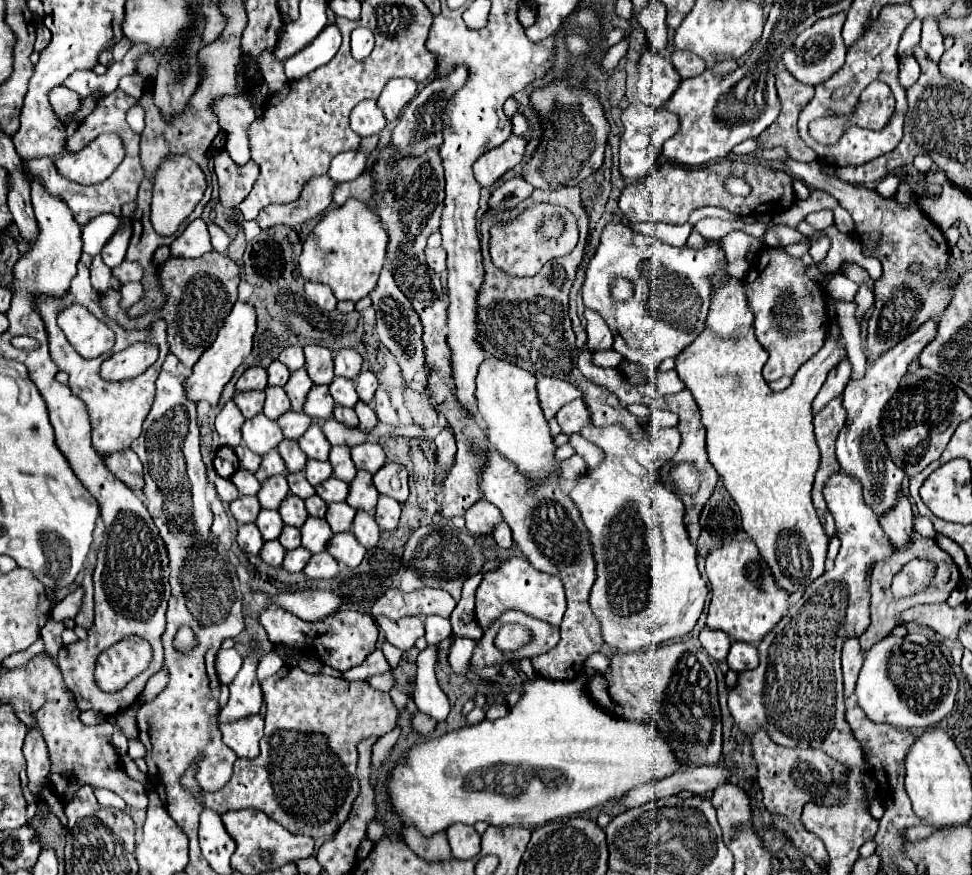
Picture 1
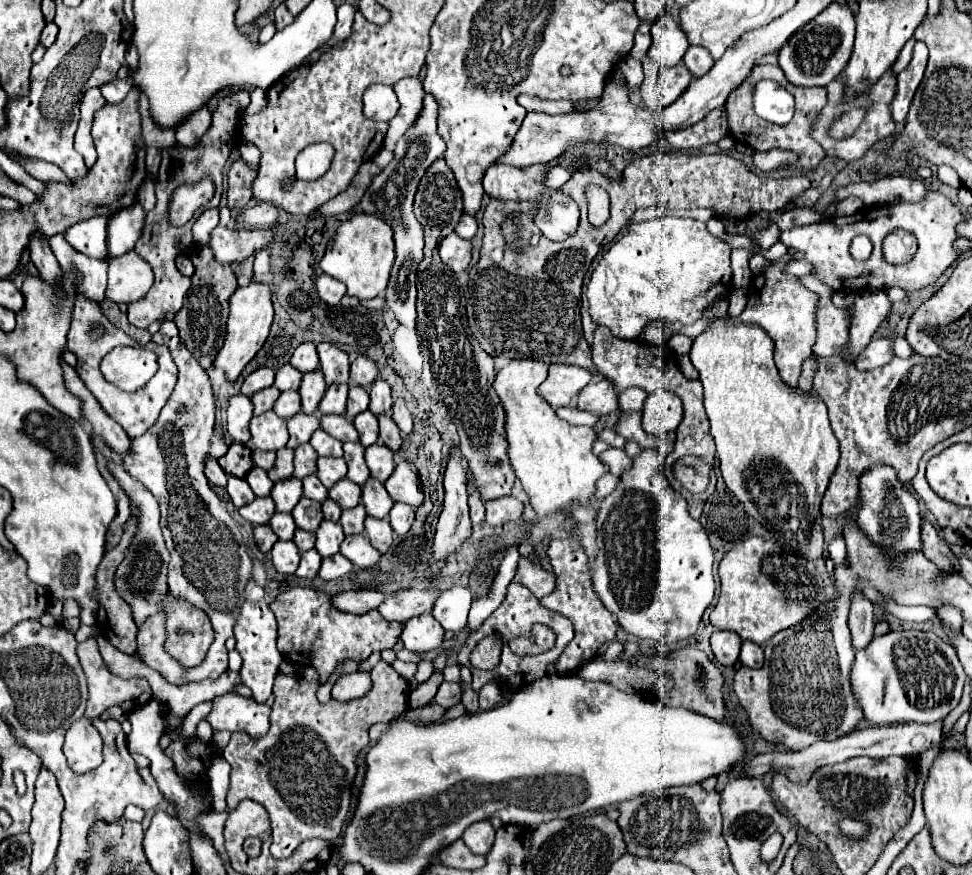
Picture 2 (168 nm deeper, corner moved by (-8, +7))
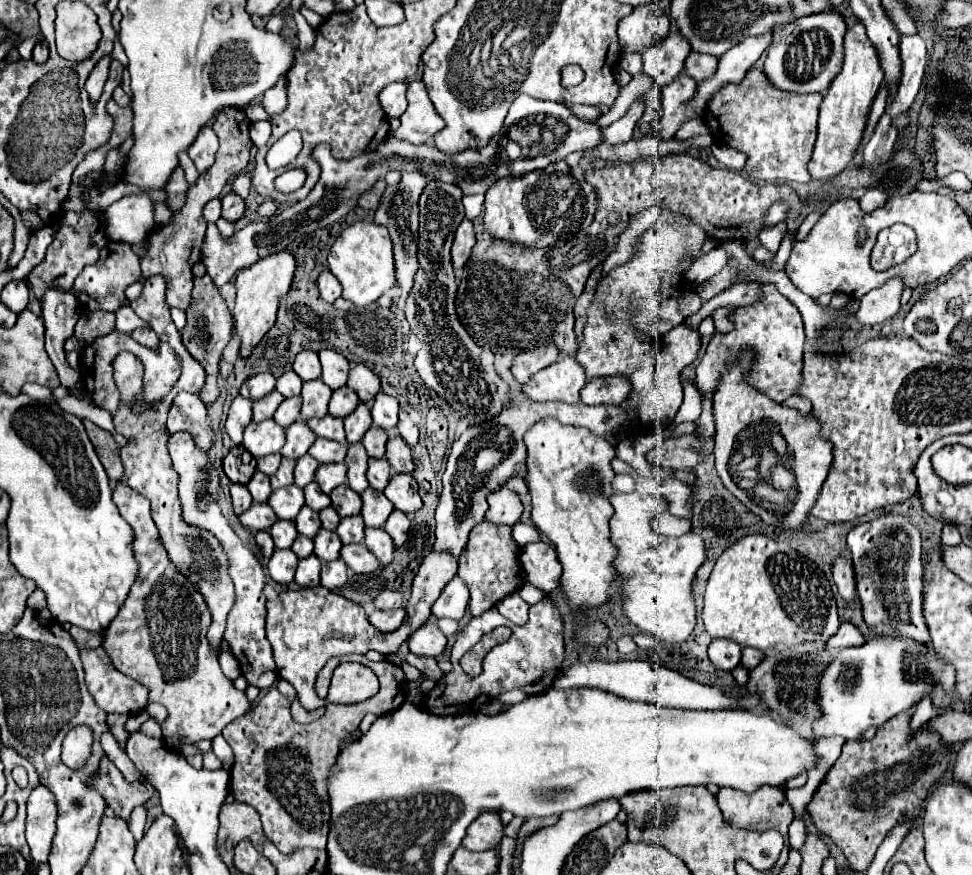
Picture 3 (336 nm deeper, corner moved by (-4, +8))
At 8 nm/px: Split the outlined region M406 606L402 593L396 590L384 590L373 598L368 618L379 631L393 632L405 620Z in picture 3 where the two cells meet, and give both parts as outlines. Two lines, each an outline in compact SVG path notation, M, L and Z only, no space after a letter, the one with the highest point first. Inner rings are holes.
M384 590L373 598L371 609L396 610L404 605L402 593L396 590Z
M406 606L396 608L396 610L377 610L369 609L368 618L373 626L377 627L379 631L393 632L395 629L403 624L405 620Z

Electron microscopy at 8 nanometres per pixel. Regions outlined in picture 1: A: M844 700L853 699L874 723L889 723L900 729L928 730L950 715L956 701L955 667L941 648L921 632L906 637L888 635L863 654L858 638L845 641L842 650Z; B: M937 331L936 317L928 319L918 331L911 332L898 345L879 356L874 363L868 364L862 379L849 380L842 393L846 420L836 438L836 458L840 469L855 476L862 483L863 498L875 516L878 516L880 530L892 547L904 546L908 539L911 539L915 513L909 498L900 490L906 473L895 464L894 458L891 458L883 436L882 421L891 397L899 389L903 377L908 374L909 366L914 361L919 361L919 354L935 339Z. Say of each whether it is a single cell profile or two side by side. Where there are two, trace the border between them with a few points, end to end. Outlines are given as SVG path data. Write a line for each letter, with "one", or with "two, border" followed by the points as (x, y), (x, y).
A: two, border (864, 654), (854, 686), (854, 696)
B: two, border (900, 490), (895, 494), (891, 505), (878, 516)

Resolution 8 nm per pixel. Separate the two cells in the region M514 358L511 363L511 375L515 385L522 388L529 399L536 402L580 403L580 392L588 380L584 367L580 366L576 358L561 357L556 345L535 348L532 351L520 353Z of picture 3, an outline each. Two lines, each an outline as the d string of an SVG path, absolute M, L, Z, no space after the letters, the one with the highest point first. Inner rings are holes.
M556 345L535 348L532 351L515 356L510 370L515 385L520 388L524 387L535 373L552 365L560 357L561 354Z
M564 356L541 369L522 387L533 401L580 403L580 392L588 382L583 366L576 358Z

